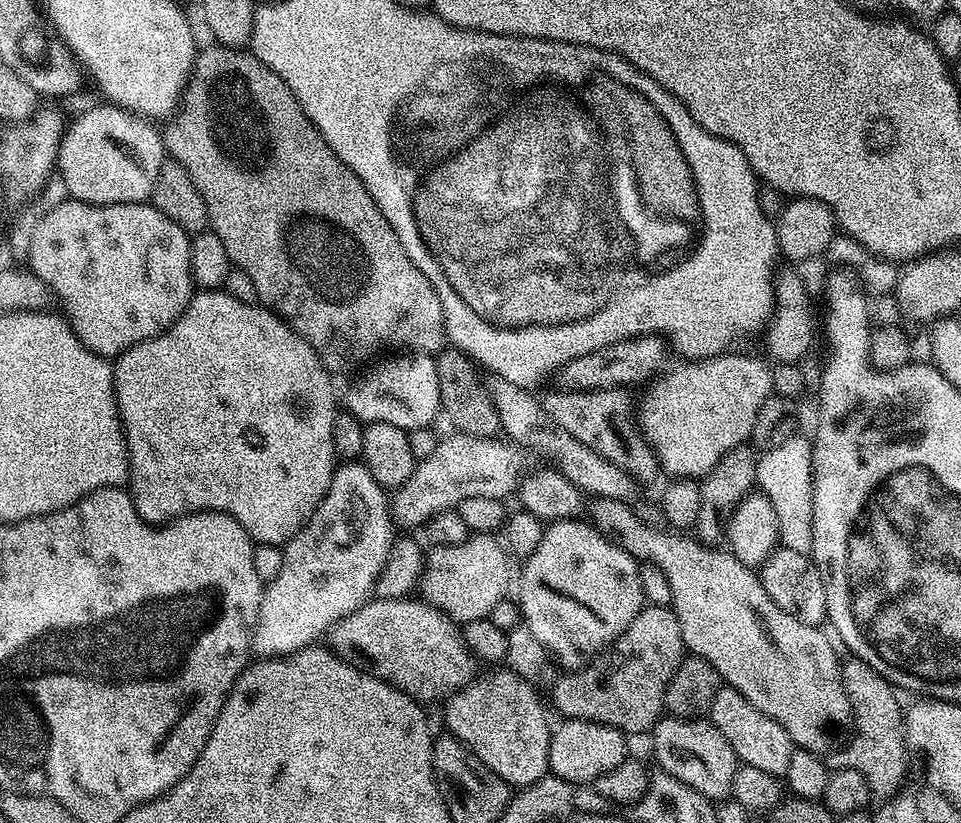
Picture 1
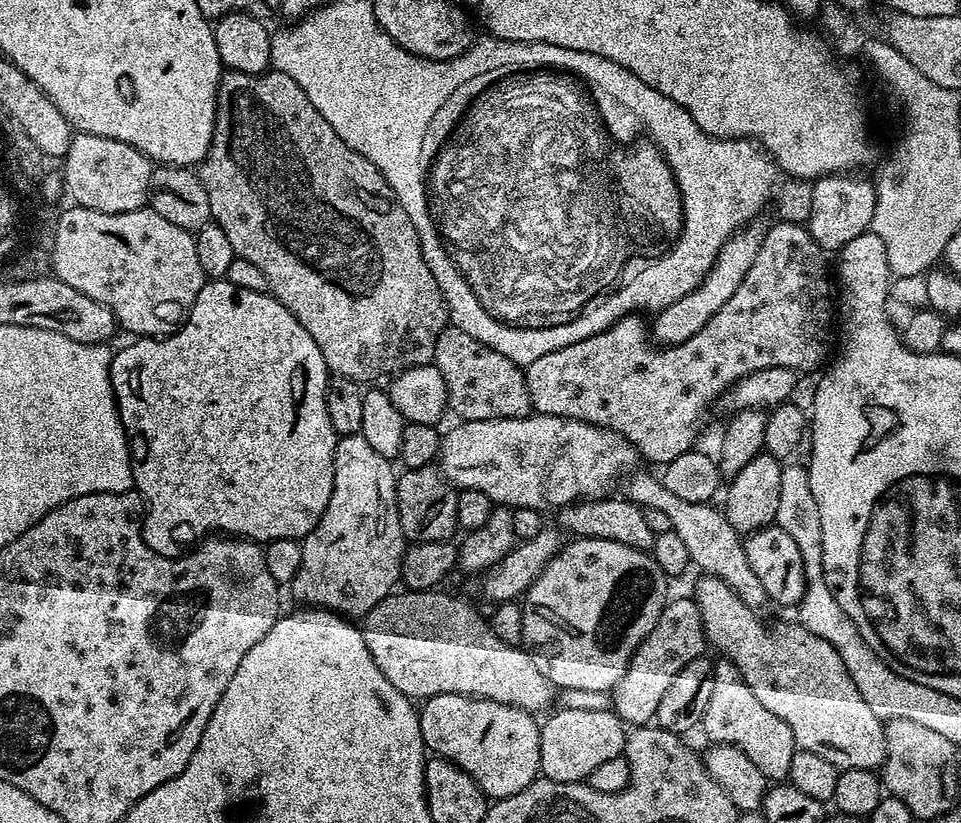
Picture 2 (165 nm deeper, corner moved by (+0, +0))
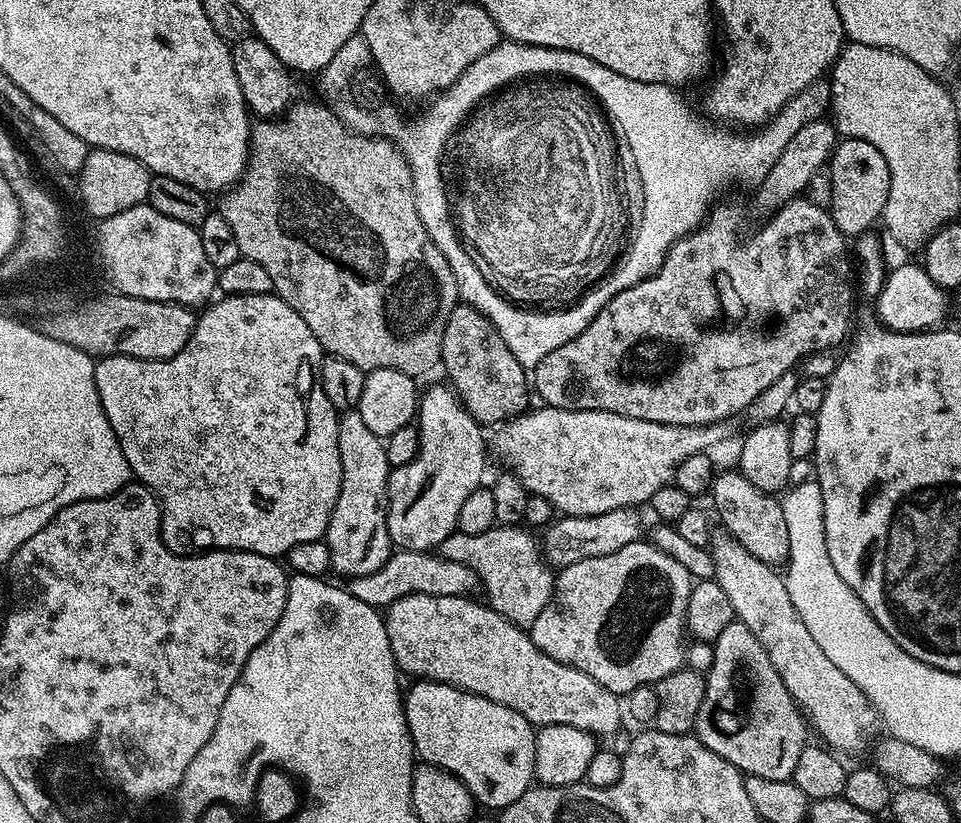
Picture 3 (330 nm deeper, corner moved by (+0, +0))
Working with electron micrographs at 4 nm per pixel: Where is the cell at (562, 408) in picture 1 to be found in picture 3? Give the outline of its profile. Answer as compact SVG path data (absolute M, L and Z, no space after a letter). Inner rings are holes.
M795 198L789 200L787 204L781 204L779 208L771 213L772 216L753 236L744 237L740 233L740 212L732 204L720 204L716 209L713 207L707 213L706 219L701 223L700 227L683 236L678 242L674 242L674 246L670 246L670 250L664 255L664 261L659 270L653 276L648 276L642 282L638 282L636 286L630 286L630 290L622 290L622 294L618 294L614 298L610 298L610 302L606 302L606 306L602 306L602 310L598 314L598 318L594 318L594 322L590 322L590 326L586 326L586 330L582 330L582 334L578 334L578 338L574 338L570 342L566 342L562 346L558 346L558 350L550 350L550 354L546 354L546 358L542 358L542 362L538 362L534 371L530 376L530 384L536 392L541 396L543 403L549 408L561 408L562 410L598 410L599 412L609 412L610 414L622 414L626 418L642 418L646 422L662 422L670 426L702 426L703 424L713 424L719 420L726 420L735 417L735 412L743 413L746 409L755 404L758 394L762 394L762 390L766 390L766 386L770 386L773 382L778 382L778 378L782 378L782 374L793 371L805 358L819 353L821 350L832 350L835 344L843 345L845 343L844 335L848 332L848 323L852 320L852 268L854 272L854 264L850 259L850 244L843 232L838 230L838 226L834 222L831 211L822 206L818 206L814 202L810 202L807 198Z

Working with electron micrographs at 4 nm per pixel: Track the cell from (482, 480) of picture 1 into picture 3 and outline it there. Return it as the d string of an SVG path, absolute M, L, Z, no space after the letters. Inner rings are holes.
M539 407L525 411L499 429L500 452L508 459L507 467L520 479L526 491L546 498L556 507L557 513L566 516L593 516L606 514L606 510L647 505L654 490L673 483L678 466L682 466L690 454L711 453L712 448L718 447L735 430L737 422L729 418L702 426L670 426L598 410L575 412Z

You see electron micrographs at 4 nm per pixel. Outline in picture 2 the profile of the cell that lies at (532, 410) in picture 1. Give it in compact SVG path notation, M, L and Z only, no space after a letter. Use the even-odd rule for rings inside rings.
M633 471L625 481L627 499L642 508L654 508L664 511L670 516L672 531L678 534L678 538L686 545L692 558L692 564L699 567L705 575L718 577L726 582L744 602L754 609L761 609L762 604L767 603L767 595L762 587L762 582L758 576L750 570L750 564L745 556L745 548L741 535L730 526L730 522L718 509L711 503L690 503L676 497L675 494L667 490L663 479L660 479L648 472Z

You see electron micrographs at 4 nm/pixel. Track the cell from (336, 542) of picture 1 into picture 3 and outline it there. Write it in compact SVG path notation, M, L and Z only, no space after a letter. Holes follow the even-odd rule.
M358 410L343 413L338 426L338 454L342 458L342 490L334 502L334 514L326 539L332 555L333 573L351 578L374 574L394 551L388 529L388 459L384 440L372 433Z

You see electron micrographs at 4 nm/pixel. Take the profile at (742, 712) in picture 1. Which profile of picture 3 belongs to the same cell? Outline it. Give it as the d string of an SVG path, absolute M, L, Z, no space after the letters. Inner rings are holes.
M733 622L712 644L712 665L706 669L706 694L694 735L745 776L791 780L806 743L806 716L783 684L762 642L750 628Z

